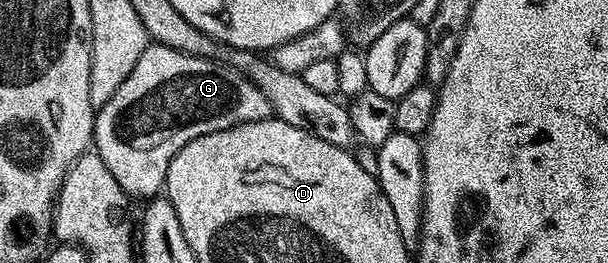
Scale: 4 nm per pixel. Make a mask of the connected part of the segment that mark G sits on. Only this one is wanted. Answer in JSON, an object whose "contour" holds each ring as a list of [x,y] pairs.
{"contour":[[[148,43],[147,49],[137,58],[137,66],[129,70],[129,78],[117,86],[117,90],[96,111],[93,119],[93,148],[109,166],[113,178],[128,197],[151,198],[167,183],[169,162],[193,138],[213,134],[217,130],[232,128],[245,122],[272,119],[273,111],[269,98],[230,64],[205,56],[190,56],[173,50],[164,44]]]}

